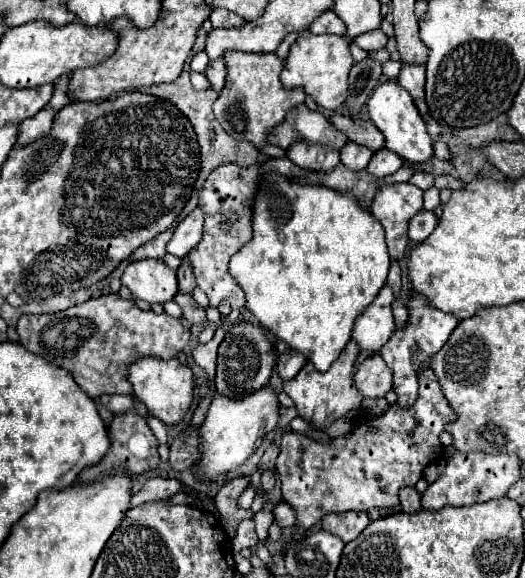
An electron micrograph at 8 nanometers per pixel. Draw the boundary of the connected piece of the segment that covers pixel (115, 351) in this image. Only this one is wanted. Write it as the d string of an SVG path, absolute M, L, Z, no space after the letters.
M117 293L101 295L51 315L21 315L17 333L19 343L25 349L71 371L91 399L99 399L105 393L129 395L133 391L133 385L127 379L129 367L137 359L155 357L171 361L187 347L191 337L189 329L167 313L157 315L153 311L143 311Z

